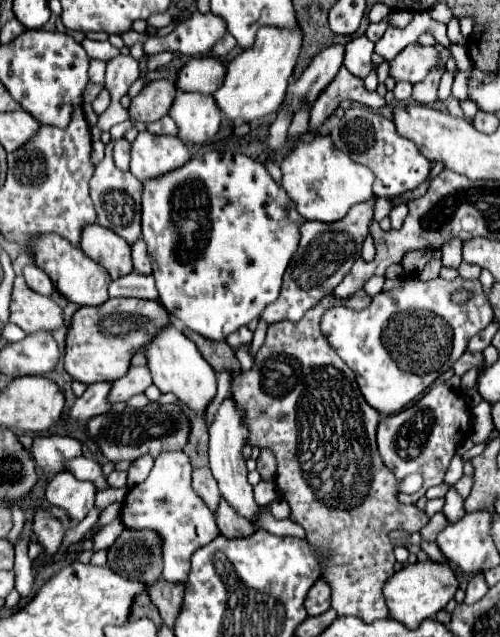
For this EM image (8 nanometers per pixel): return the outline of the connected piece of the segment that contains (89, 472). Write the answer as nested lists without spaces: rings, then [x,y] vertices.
[[[79,455],[79,457],[75,457],[75,459],[69,459],[67,463],[69,463],[69,471],[75,473],[75,477],[79,475],[81,479],[89,479],[89,481],[93,481],[93,483],[97,485],[97,491],[105,491],[105,489],[109,489],[109,483],[107,483],[107,479],[103,477],[101,465],[97,465],[95,461],[91,461],[91,459]]]

